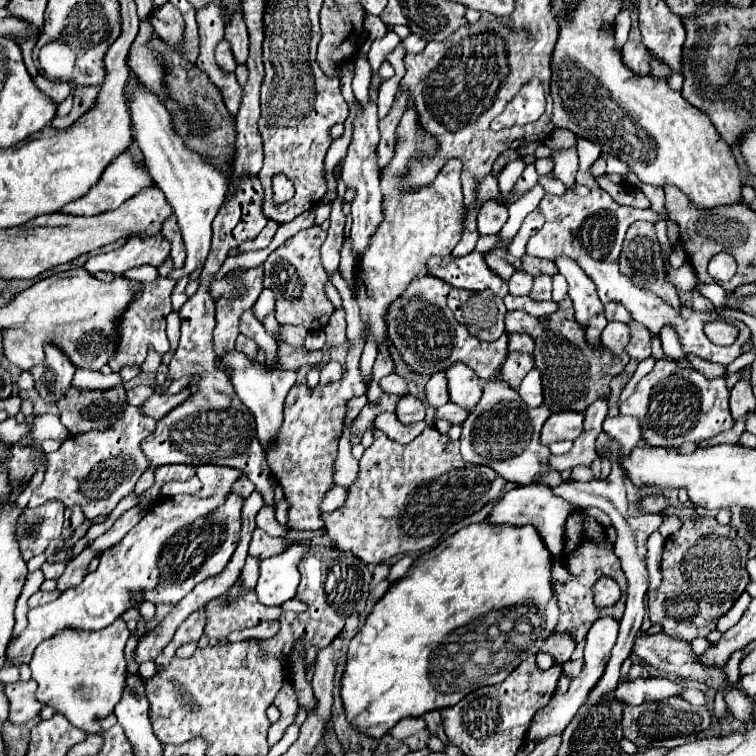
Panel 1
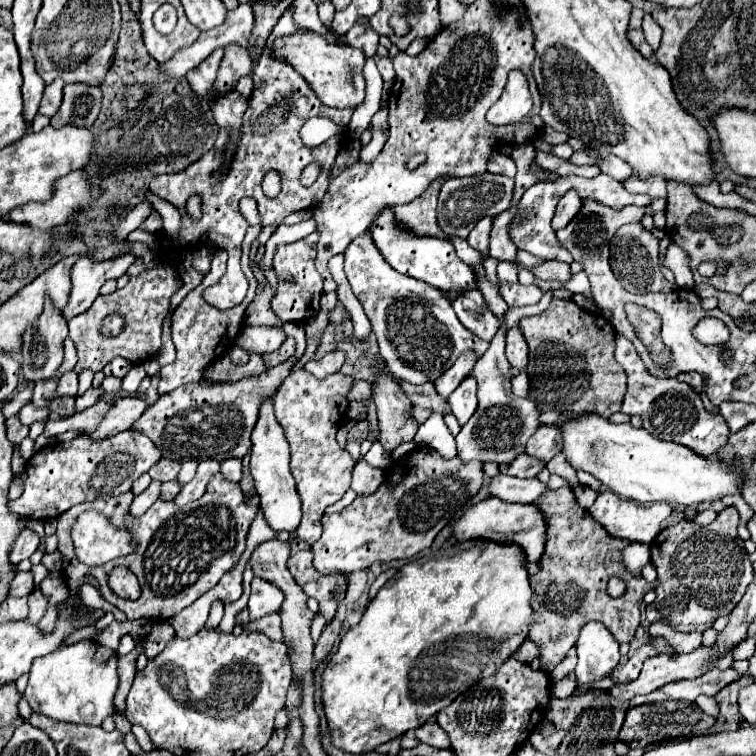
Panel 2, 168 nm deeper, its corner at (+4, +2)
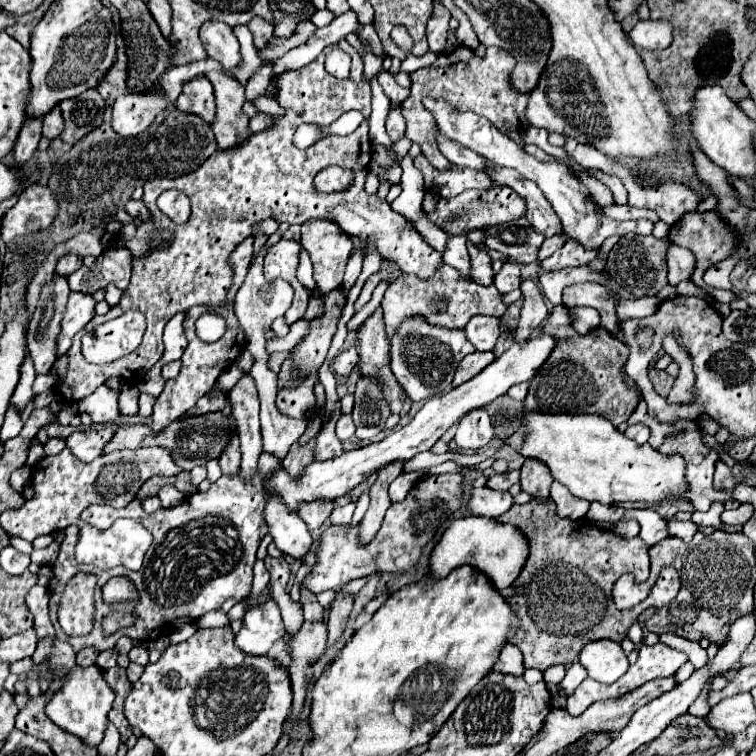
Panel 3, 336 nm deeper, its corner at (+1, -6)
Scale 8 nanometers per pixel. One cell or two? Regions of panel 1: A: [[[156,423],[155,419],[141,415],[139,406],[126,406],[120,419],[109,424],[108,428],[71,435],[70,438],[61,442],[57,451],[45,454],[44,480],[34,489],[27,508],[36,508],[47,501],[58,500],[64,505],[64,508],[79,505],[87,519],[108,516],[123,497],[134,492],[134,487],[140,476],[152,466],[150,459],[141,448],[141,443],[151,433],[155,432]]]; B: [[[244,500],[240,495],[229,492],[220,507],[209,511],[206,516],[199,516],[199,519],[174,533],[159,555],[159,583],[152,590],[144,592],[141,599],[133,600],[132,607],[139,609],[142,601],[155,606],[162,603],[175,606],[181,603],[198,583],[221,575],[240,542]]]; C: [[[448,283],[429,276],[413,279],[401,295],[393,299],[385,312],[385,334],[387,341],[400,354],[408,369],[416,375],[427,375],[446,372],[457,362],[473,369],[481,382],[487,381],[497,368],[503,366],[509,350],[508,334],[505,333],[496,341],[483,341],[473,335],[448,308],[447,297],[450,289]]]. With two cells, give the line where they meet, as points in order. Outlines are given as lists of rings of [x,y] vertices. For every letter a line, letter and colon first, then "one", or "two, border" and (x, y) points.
A: one
B: one
C: one

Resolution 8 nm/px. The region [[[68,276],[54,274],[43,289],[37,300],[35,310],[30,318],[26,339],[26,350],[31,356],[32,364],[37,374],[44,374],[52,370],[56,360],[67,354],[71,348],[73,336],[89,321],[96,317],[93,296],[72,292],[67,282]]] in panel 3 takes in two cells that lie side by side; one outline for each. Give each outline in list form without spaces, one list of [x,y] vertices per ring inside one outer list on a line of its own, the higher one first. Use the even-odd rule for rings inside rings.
[[[54,274],[43,289],[37,300],[35,310],[30,318],[26,339],[26,350],[31,356],[32,364],[37,374],[44,374],[52,370],[56,361],[56,342],[58,340],[61,321],[66,311],[66,305],[72,292],[67,282],[68,276]]]
[[[78,292],[70,293],[56,342],[56,360],[67,354],[71,348],[73,336],[89,324],[93,317],[96,317],[95,306],[93,296]]]

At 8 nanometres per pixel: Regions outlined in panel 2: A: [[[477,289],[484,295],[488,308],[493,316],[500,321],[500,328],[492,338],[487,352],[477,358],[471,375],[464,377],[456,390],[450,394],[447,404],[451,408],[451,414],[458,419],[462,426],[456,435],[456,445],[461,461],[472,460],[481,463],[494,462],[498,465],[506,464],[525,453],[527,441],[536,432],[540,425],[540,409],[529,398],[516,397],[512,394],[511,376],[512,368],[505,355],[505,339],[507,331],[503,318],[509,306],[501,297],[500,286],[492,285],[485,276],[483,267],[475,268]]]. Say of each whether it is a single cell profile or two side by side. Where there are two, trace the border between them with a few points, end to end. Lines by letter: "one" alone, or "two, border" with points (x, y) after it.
A: two, border (471, 373), (476, 381), (477, 404), (475, 410), (463, 426)

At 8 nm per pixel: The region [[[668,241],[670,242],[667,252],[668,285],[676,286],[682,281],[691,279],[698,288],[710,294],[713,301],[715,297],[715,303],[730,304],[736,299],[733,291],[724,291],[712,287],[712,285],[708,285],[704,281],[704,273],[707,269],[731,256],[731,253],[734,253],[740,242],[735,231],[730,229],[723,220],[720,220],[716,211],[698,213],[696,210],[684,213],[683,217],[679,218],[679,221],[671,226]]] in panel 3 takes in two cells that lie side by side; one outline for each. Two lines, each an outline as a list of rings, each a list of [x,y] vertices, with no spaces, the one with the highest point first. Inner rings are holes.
[[[696,210],[694,212],[684,213],[683,217],[679,218],[679,221],[676,221],[676,223],[671,226],[668,241],[673,243],[673,245],[678,245],[678,247],[689,249],[689,251],[693,253],[695,257],[695,269],[693,274],[691,274],[691,281],[693,281],[698,288],[710,294],[713,301],[715,297],[715,303],[730,304],[736,299],[733,291],[724,291],[723,289],[712,287],[712,285],[708,285],[704,281],[704,273],[707,269],[710,269],[711,266],[731,256],[731,253],[734,253],[734,250],[739,246],[740,242],[735,231],[730,229],[723,220],[720,220],[719,214],[716,213],[716,211],[698,213]]]
[[[670,243],[667,252],[668,285],[676,286],[691,279],[695,269],[695,257],[689,249]]]

